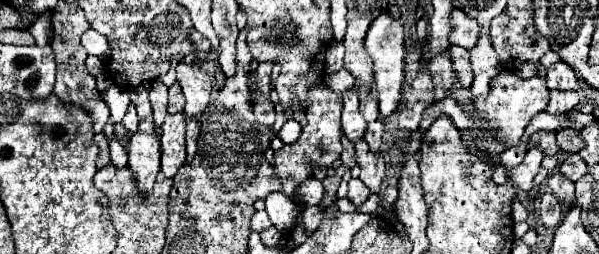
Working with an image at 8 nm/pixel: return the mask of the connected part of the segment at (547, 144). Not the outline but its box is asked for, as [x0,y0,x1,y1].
[526,132,559,156]

